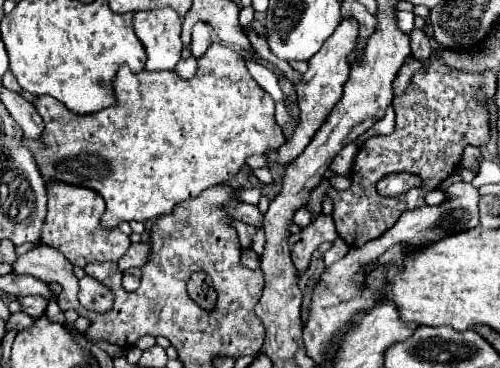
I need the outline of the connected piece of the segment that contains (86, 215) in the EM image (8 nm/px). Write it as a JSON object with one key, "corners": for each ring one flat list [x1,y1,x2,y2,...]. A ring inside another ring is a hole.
{"corners":[[46,184,48,190,48,216,42,226,40,242,60,250,74,266,86,266,96,260,118,260,130,246,130,238,118,228,102,228,102,212,106,200,92,188,78,188,76,184]]}

